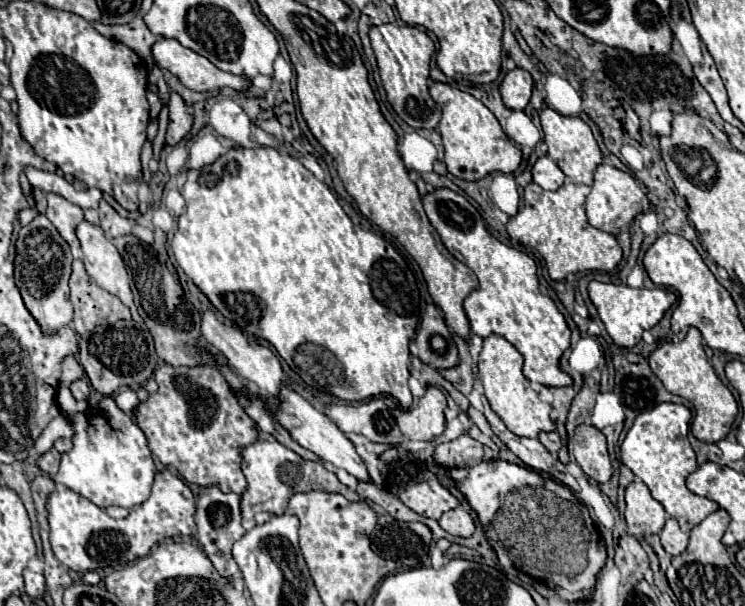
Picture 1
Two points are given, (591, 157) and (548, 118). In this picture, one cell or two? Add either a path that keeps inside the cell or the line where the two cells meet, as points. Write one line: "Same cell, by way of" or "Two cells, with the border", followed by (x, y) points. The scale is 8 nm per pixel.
Same cell, by way of (588, 143), (560, 138)

